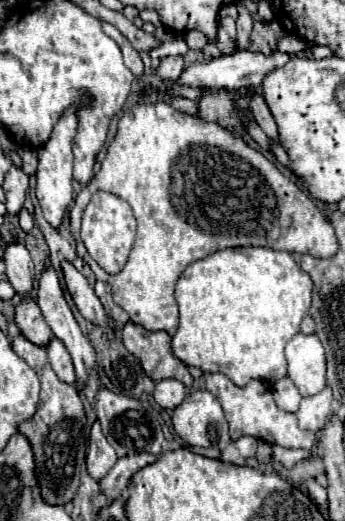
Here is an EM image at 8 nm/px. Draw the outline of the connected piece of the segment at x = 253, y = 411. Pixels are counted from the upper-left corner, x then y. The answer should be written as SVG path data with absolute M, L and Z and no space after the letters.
M204 374L204 382L206 390L212 392L216 400L222 404L224 416L230 424L232 440L238 440L240 436L252 436L256 440L278 444L284 448L304 448L304 450L310 450L316 444L316 432L302 430L296 422L296 414L280 410L272 398L270 386L262 384L260 380L252 380L248 386L240 388L224 374Z

